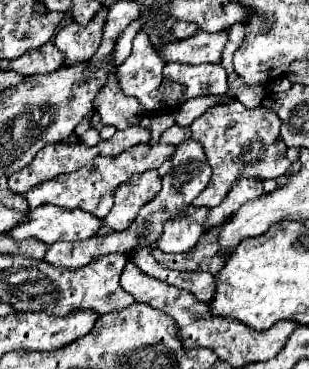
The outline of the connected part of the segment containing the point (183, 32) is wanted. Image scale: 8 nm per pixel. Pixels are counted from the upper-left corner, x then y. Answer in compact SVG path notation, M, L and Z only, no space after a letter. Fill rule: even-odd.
M175 22L173 28L171 28L171 34L175 34L177 40L185 40L185 38L191 38L195 34L197 24L191 24L191 22Z

